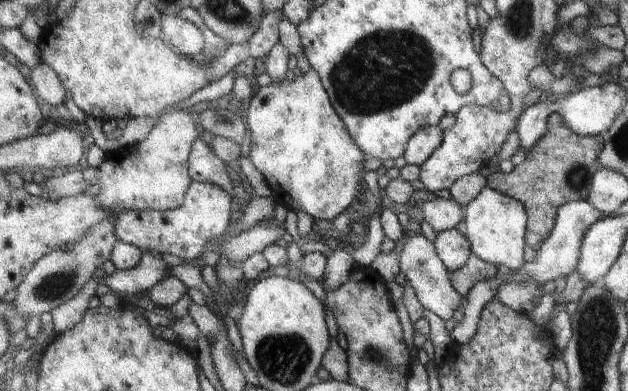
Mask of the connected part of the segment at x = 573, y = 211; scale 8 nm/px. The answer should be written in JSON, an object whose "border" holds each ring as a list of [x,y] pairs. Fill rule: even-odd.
{"border":[[[572,201],[563,204],[558,210],[554,228],[548,238],[541,244],[541,249],[537,252],[536,258],[531,263],[524,264],[519,271],[514,271],[508,281],[523,281],[524,279],[534,279],[545,284],[548,280],[556,280],[558,276],[568,276],[576,270],[581,246],[586,231],[605,216],[597,211],[588,201]]]}

